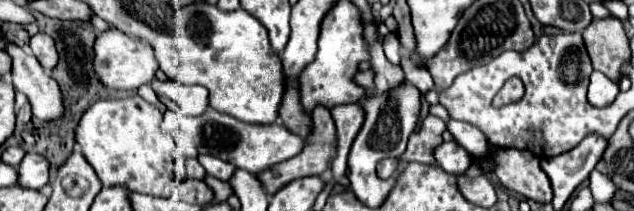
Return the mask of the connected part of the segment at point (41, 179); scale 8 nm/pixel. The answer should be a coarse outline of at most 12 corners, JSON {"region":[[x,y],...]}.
{"region":[[26,153],[18,165],[18,185],[42,189],[50,181],[44,155]]}

